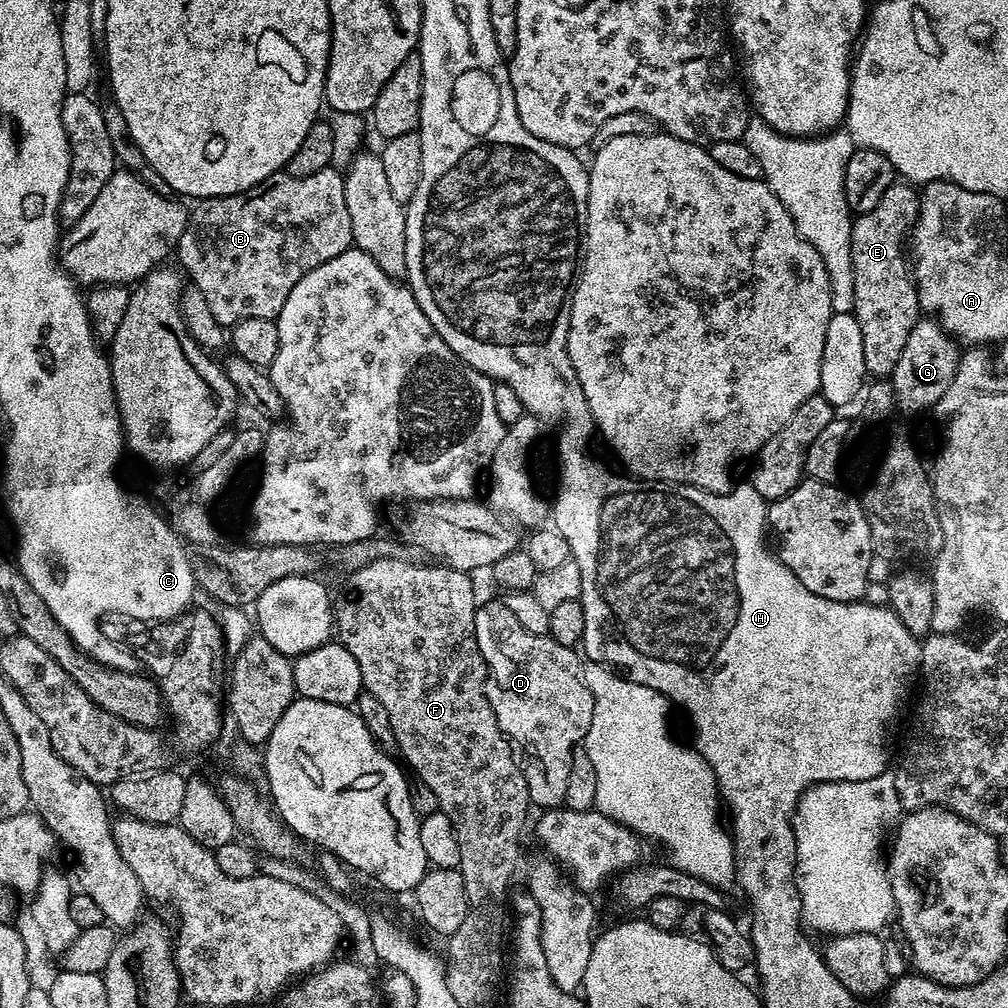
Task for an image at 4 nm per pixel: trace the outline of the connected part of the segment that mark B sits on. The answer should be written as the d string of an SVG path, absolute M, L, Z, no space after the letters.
M329 166L318 174L292 176L281 170L256 188L229 196L210 196L199 201L191 213L178 245L183 271L193 276L195 287L206 294L214 318L225 326L246 318L275 320L290 298L294 286L310 270L353 247L352 222L346 204L344 176Z

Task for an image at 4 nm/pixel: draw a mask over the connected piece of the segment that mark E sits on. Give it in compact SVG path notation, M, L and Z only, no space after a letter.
M893 182L873 210L859 213L852 223L851 260L854 262L854 315L862 326L866 346L868 376L888 378L906 350L910 330L921 319L922 309L916 282L907 257L902 254L902 240L915 224L920 212L919 191L908 182Z

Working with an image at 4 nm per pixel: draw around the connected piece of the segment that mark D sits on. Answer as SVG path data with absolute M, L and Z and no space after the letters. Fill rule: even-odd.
M499 599L479 605L474 618L478 650L488 663L488 701L498 718L498 726L514 745L520 768L524 771L528 798L540 810L559 808L567 798L570 786L572 755L583 745L594 718L596 697L588 688L582 675L582 660L576 648L562 646L551 635L530 634L522 622Z

